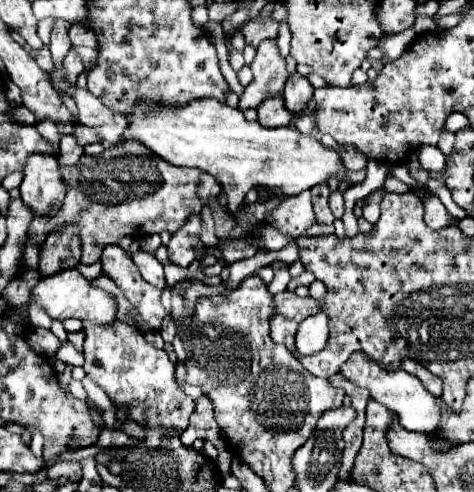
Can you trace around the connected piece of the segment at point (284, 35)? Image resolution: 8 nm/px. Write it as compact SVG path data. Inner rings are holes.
M286 21L280 22L278 37L276 39L280 55L286 58L290 52L292 34Z

